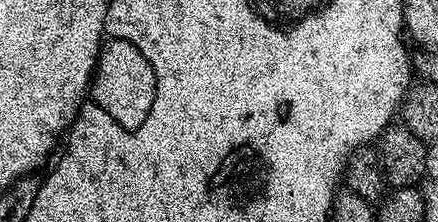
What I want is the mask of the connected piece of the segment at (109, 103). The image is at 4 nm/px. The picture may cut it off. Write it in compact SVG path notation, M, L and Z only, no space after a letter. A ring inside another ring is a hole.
M107 38L98 53L98 63L94 66L94 78L90 81L89 102L94 103L120 129L135 131L147 120L152 105L159 97L159 85L151 61L132 41Z

